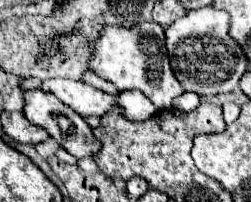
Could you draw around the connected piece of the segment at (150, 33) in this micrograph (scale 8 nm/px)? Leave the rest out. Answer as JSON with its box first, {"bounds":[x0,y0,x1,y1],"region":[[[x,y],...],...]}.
{"bounds":[90,22,184,110],"region":[[[146,22],[136,28],[108,26],[102,36],[94,42],[94,54],[90,58],[90,70],[104,80],[110,80],[118,90],[142,90],[160,110],[170,108],[172,98],[184,94],[182,84],[170,70],[166,54],[164,28],[156,22]]]}

